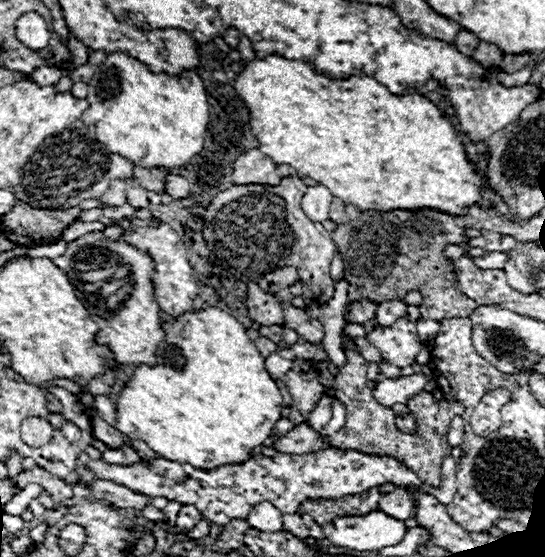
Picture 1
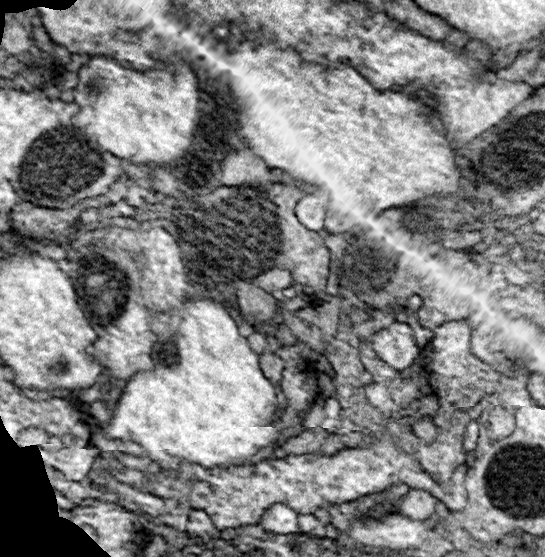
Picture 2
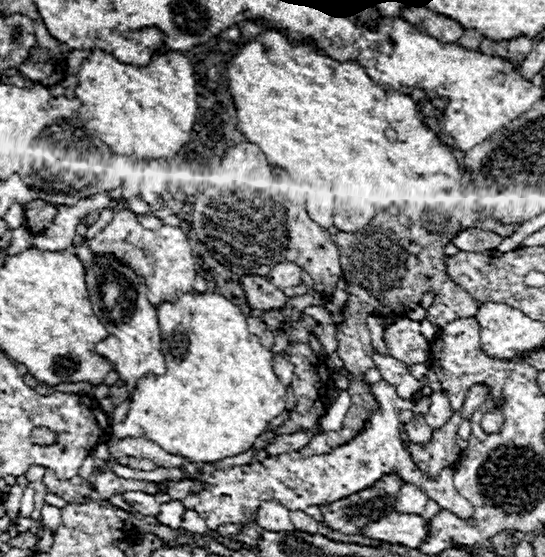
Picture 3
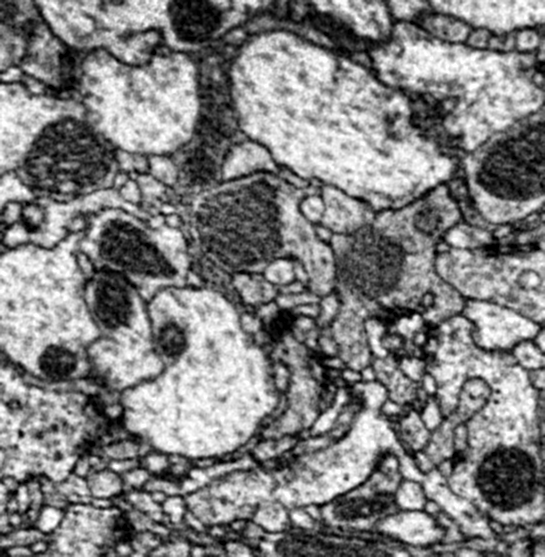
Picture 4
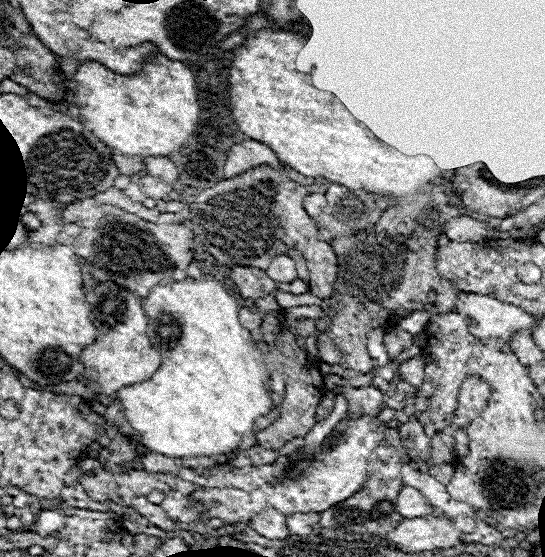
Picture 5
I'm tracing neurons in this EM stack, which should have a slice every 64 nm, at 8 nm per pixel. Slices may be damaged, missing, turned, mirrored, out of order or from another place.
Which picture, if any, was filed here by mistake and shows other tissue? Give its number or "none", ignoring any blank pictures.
none

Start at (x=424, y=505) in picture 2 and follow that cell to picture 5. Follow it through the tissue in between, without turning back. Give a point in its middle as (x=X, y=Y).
(x=411, y=503)

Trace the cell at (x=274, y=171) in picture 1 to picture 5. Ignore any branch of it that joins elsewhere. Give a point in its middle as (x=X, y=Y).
(x=246, y=155)

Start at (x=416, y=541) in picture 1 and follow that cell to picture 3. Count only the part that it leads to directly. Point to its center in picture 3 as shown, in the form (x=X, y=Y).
(x=508, y=475)

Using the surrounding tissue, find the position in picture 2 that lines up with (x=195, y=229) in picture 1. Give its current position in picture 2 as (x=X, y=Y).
(x=185, y=230)

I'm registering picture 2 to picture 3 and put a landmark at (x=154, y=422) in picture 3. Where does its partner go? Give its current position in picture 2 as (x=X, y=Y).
(x=143, y=425)

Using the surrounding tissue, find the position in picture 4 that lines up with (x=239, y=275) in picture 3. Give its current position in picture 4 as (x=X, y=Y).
(x=234, y=274)

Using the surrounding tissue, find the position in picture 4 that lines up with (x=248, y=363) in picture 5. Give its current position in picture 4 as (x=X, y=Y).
(x=251, y=365)

